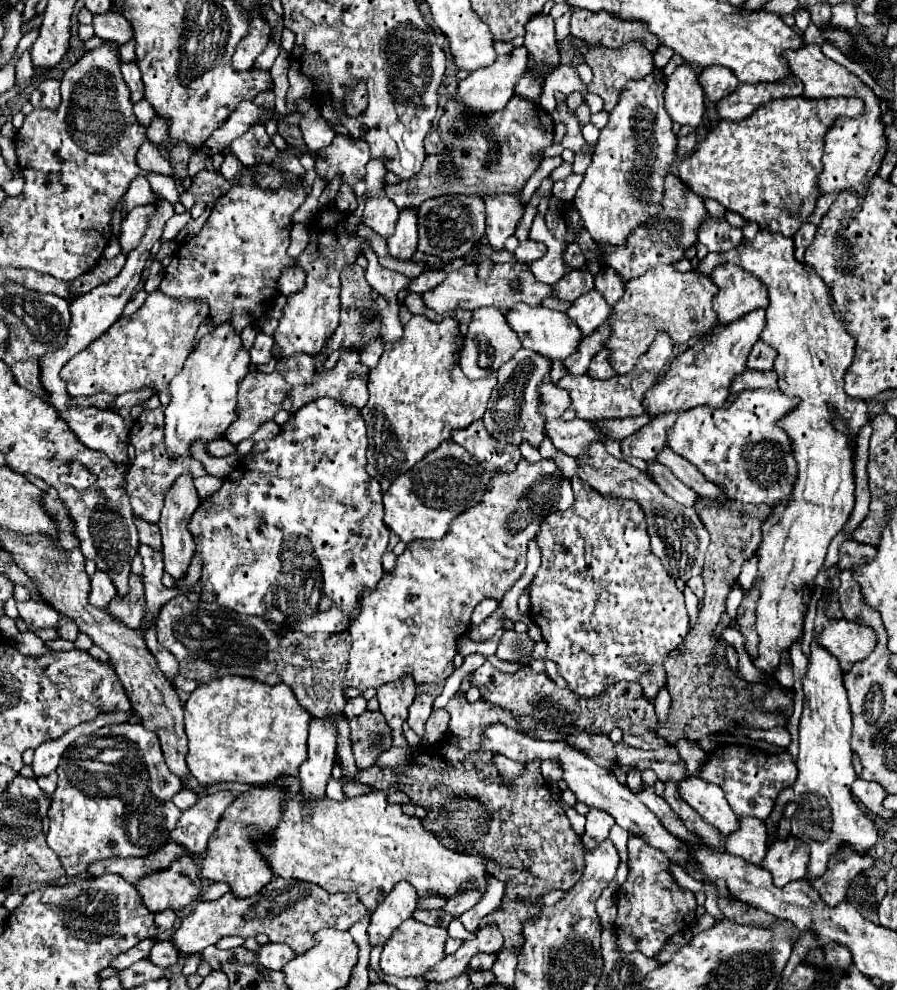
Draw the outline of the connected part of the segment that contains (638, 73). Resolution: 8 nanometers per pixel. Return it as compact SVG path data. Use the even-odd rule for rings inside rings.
M630 41L628 45L622 45L620 49L608 49L608 47L592 47L590 53L584 57L586 63L592 67L594 71L594 79L588 85L590 93L596 93L604 99L604 111L612 111L616 105L616 99L620 97L622 87L630 81L630 79L640 79L646 73L650 73L654 69L654 59L652 53L648 49L644 49L644 45L640 45L640 41Z

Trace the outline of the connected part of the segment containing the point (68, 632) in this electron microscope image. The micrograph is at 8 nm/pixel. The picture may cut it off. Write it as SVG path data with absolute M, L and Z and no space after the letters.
M62 621L56 631L58 631L58 637L62 637L66 641L74 641L78 637L78 627L72 621Z

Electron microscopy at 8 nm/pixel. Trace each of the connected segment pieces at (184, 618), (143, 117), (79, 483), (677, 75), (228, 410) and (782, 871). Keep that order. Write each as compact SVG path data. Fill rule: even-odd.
M186 595L174 597L164 605L156 619L158 643L168 649L180 663L180 675L188 679L196 679L200 683L210 683L224 675L240 675L252 677L266 685L286 683L292 687L298 703L312 717L334 717L338 721L338 753L342 773L348 777L356 775L356 763L350 745L350 727L348 719L344 719L344 703L346 697L342 691L344 671L322 671L316 661L306 659L296 653L292 645L280 645L282 635L276 633L276 623L264 621L252 615L240 615L224 609L216 603L192 603Z
M142 99L142 101L138 101L134 105L134 113L136 113L136 119L140 121L140 125L144 125L144 129L148 129L148 125L150 125L150 121L154 117L154 109L148 105L146 99Z
M72 463L70 473L60 476L60 481L74 486L77 491L84 491L90 485L94 485L96 475L92 475L88 469L84 469L80 463Z
M680 65L666 79L666 111L678 125L698 127L704 115L704 91L696 73L688 65Z
M230 323L216 327L196 345L196 349L188 355L182 371L168 387L170 403L164 411L164 445L170 457L190 455L190 447L196 441L208 445L226 433L228 425L236 419L238 383L248 373L248 365L250 355L242 349L240 335L236 335Z
M788 837L788 841L774 841L762 863L762 867L770 871L776 887L784 887L790 881L804 879L806 865L808 845L794 837Z

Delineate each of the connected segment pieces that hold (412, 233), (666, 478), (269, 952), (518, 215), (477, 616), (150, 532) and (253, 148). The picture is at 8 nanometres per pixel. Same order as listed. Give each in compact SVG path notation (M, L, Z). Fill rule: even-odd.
M404 209L400 213L396 233L388 239L388 255L400 261L410 261L418 243L418 227L416 227L416 211Z
M650 461L650 463L648 463L648 475L650 475L652 481L656 481L656 485L658 485L668 497L672 497L676 503L686 505L686 507L694 507L698 495L696 495L690 487L686 487L682 481L678 481L668 467L660 465L658 461Z
M266 943L256 951L256 961L260 961L264 969L272 969L272 971L280 971L280 967L286 965L292 957L294 951L282 943Z
M514 195L484 197L486 205L486 237L494 249L502 249L504 241L514 235L518 221L522 219L524 205Z
M492 599L482 601L482 603L474 609L474 613L472 613L472 625L480 625L486 617L492 615L492 611L494 611L496 607L498 607L498 601L492 601Z
M140 517L134 519L134 525L136 525L136 529L138 529L140 543L150 545L152 549L160 549L162 541L160 541L160 529L158 529L158 525L148 523L148 521L142 521Z
M252 125L242 137L238 137L232 145L230 145L232 153L246 165L258 165L258 163L274 163L280 153L274 147L272 139L268 137L264 125Z

